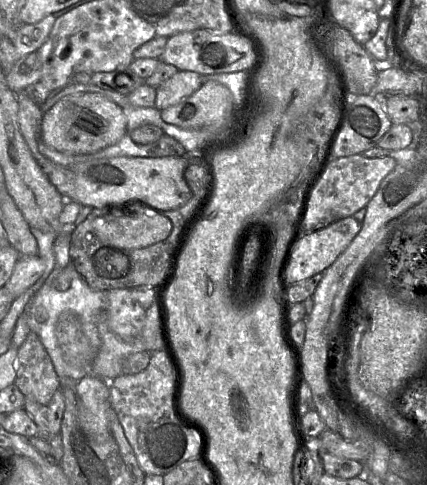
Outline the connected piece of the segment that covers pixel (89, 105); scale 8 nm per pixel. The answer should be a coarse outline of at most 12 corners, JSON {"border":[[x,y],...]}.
{"border":[[94,92],[44,113],[41,141],[96,153],[126,134],[122,108]]}

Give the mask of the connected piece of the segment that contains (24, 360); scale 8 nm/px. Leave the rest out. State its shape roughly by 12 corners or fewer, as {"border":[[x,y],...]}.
{"border":[[33,332],[18,348],[14,384],[48,406],[60,379]]}

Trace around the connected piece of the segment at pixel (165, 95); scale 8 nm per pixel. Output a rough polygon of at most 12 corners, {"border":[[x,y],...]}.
{"border":[[177,71],[156,89],[162,111],[200,88],[201,76]]}

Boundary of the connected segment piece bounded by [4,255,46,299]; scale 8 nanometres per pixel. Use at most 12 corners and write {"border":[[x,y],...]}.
{"border":[[20,256],[4,288],[16,299],[43,275],[38,256]]}

